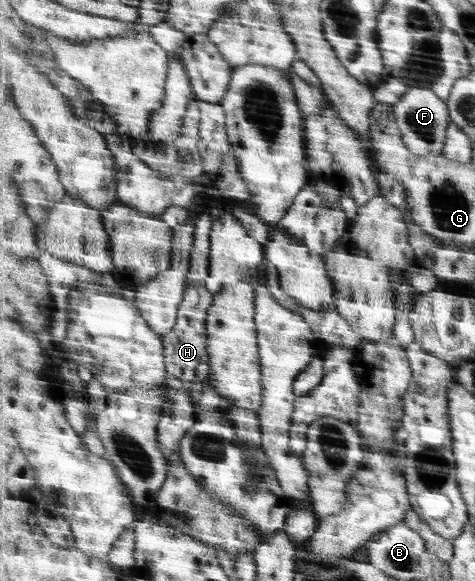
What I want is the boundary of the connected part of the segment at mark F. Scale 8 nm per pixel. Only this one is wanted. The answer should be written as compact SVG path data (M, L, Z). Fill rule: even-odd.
M411 87L411 90L395 105L403 140L412 153L418 156L440 155L444 153L451 126L451 111L444 99L440 99L432 89Z

